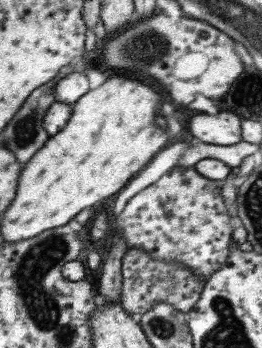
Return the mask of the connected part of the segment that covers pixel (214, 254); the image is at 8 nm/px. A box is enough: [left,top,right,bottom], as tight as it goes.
[114,166,234,280]

